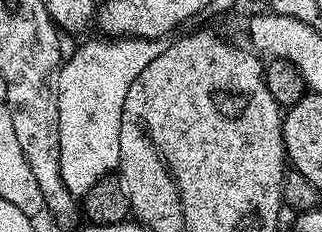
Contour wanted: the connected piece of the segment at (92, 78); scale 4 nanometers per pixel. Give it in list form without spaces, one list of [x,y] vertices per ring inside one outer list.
[[[71,33],[59,35],[58,146],[62,154],[62,182],[66,182],[66,190],[70,190],[73,198],[84,197],[98,178],[111,176],[119,169],[122,106],[126,94],[134,78],[138,78],[138,74],[142,74],[142,70],[146,70],[146,66],[150,66],[150,62],[154,62],[166,47],[163,39],[143,40],[137,36],[99,39],[86,41],[76,52],[77,39]]]

